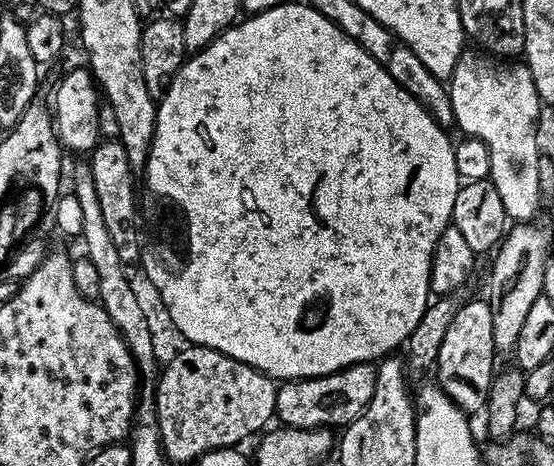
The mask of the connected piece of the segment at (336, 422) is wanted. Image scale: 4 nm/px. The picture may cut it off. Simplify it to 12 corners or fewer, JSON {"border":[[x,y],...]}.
{"border":[[376,364],[285,380],[275,419],[340,430],[374,398]]}

